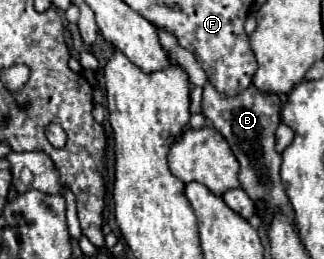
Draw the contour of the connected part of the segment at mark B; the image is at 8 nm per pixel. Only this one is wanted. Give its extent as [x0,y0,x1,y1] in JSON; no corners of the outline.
[158,29,288,209]

